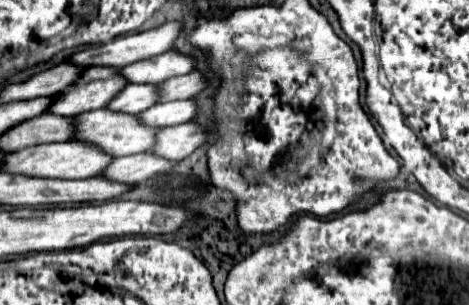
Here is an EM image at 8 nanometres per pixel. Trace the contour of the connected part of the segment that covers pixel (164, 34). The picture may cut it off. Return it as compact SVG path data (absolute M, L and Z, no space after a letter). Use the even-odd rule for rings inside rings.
M168 22L164 26L158 26L158 28L152 28L152 30L146 30L146 32L134 32L134 34L124 34L124 36L118 36L116 40L108 42L108 44L102 44L102 46L90 46L86 50L80 50L72 56L66 58L66 62L78 66L78 68L90 68L90 66L108 66L108 68L122 68L122 66L128 66L128 64L134 64L138 60L146 60L146 58L152 58L156 54L162 54L166 50L170 50L174 46L174 40L180 32L182 24L180 22Z

